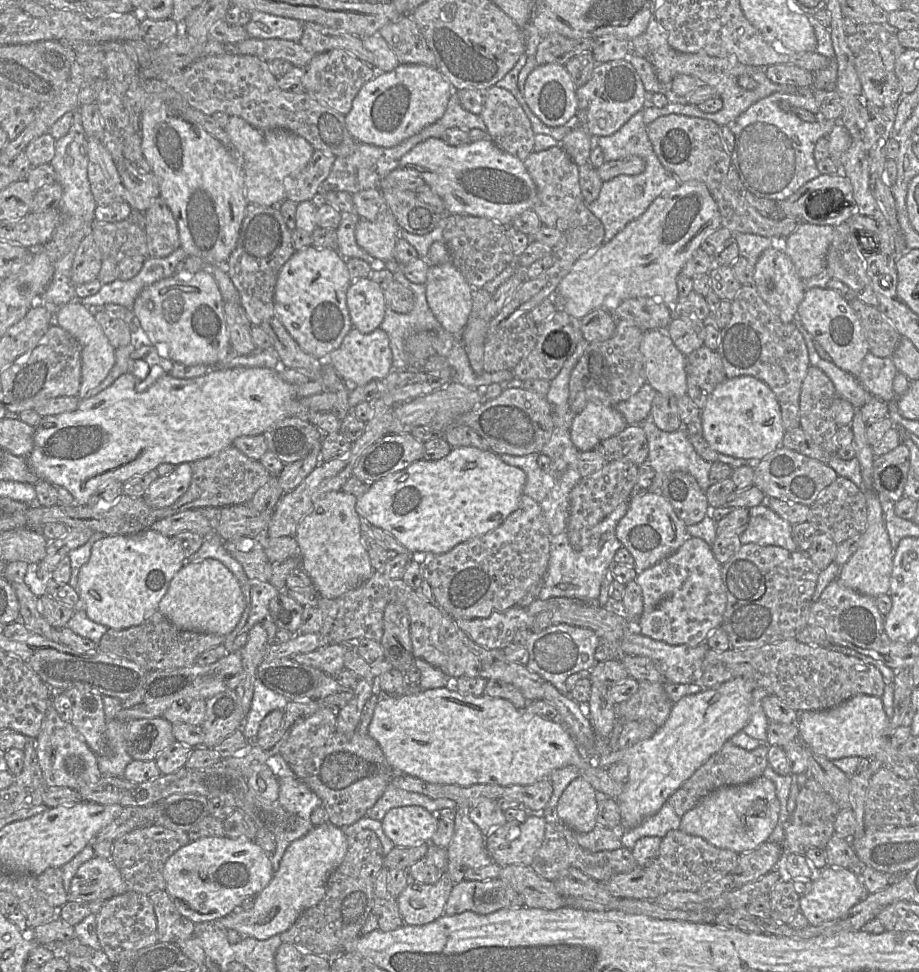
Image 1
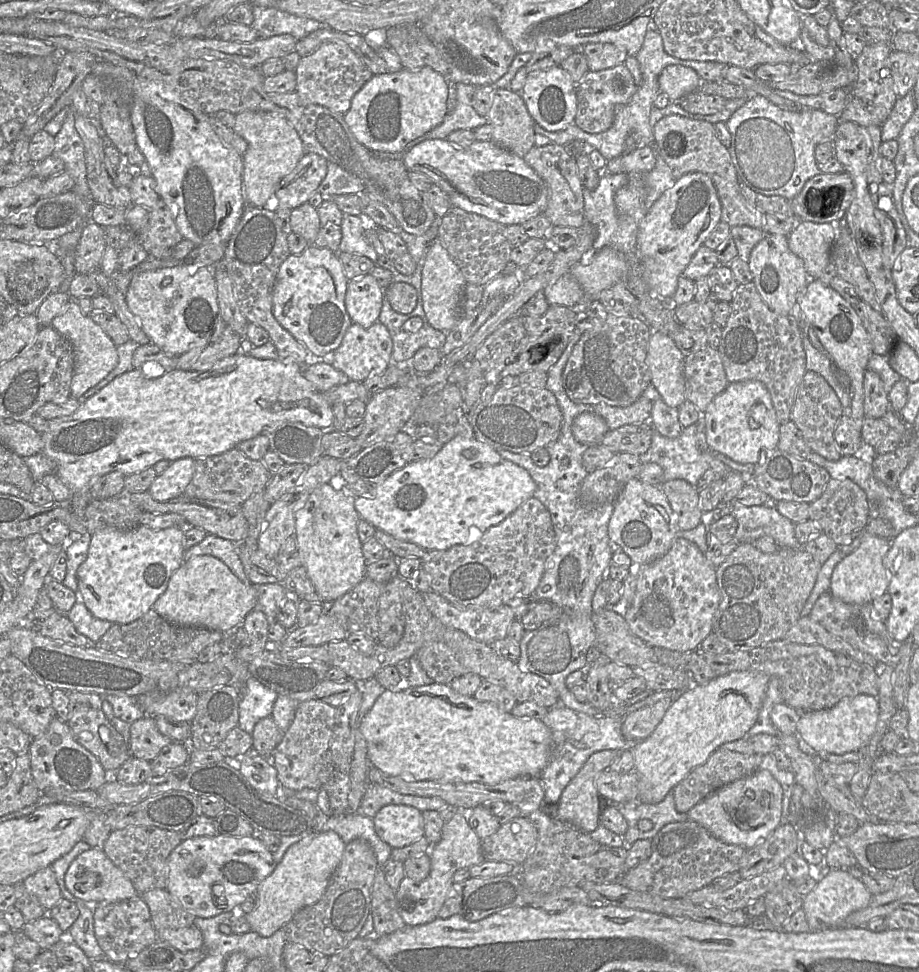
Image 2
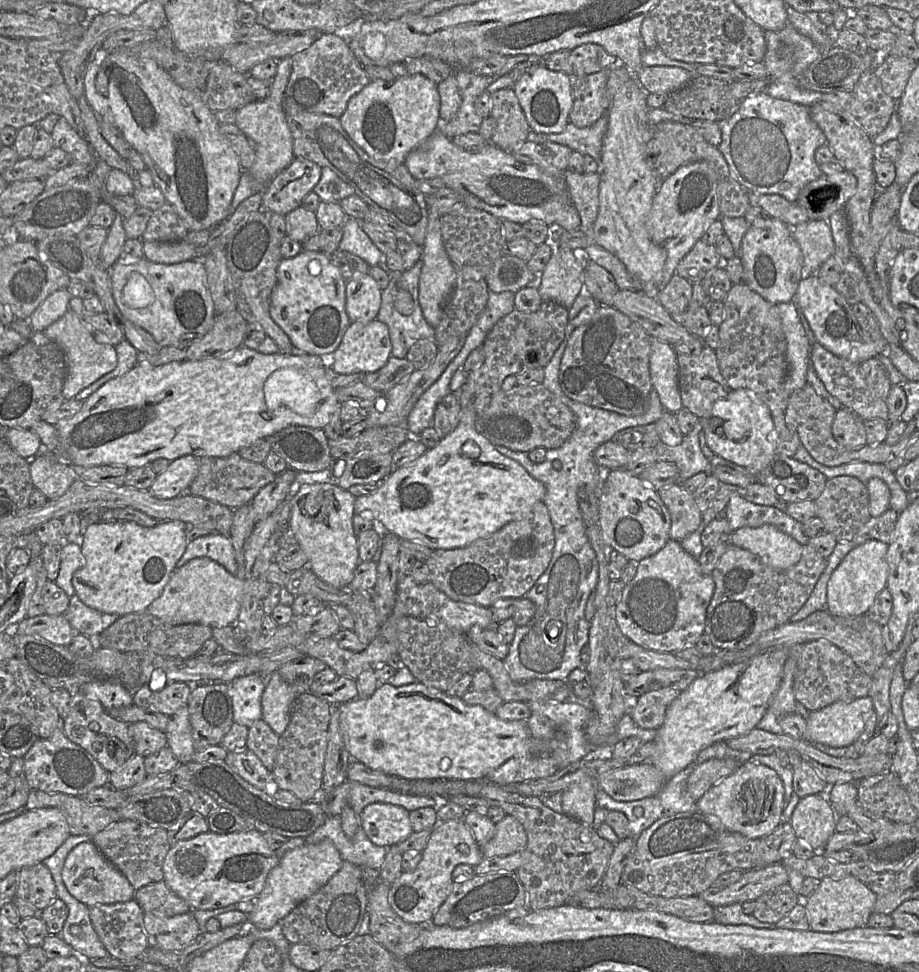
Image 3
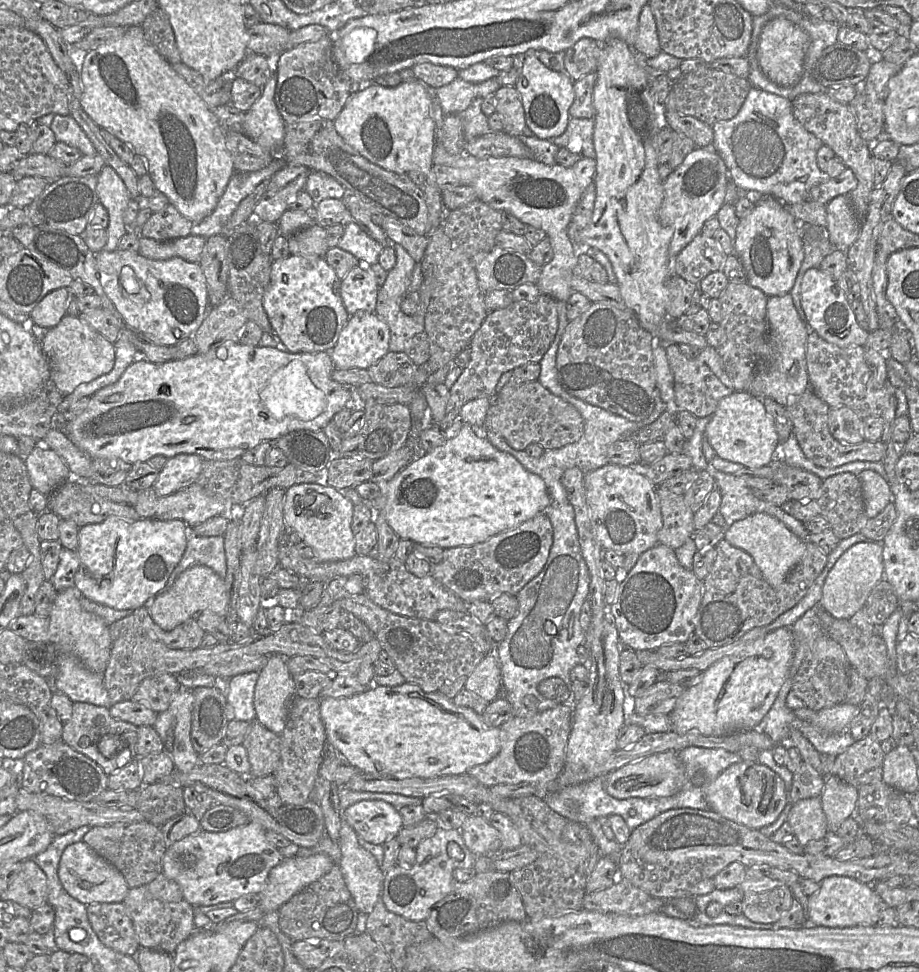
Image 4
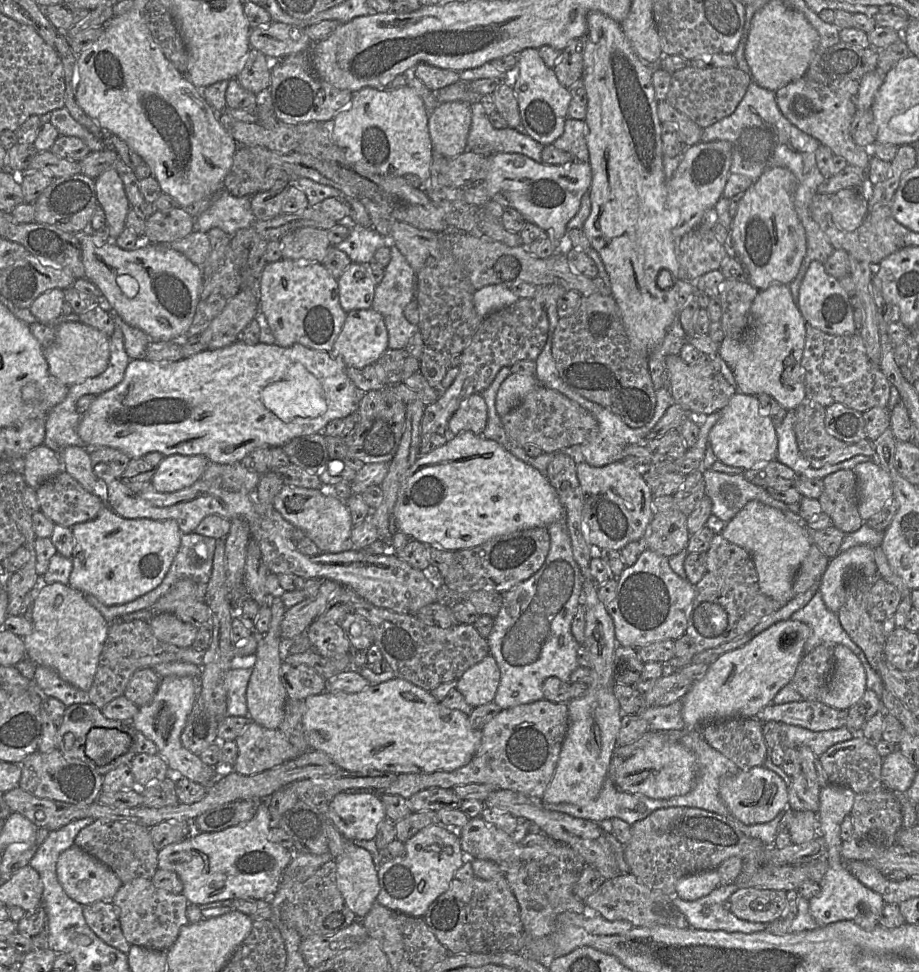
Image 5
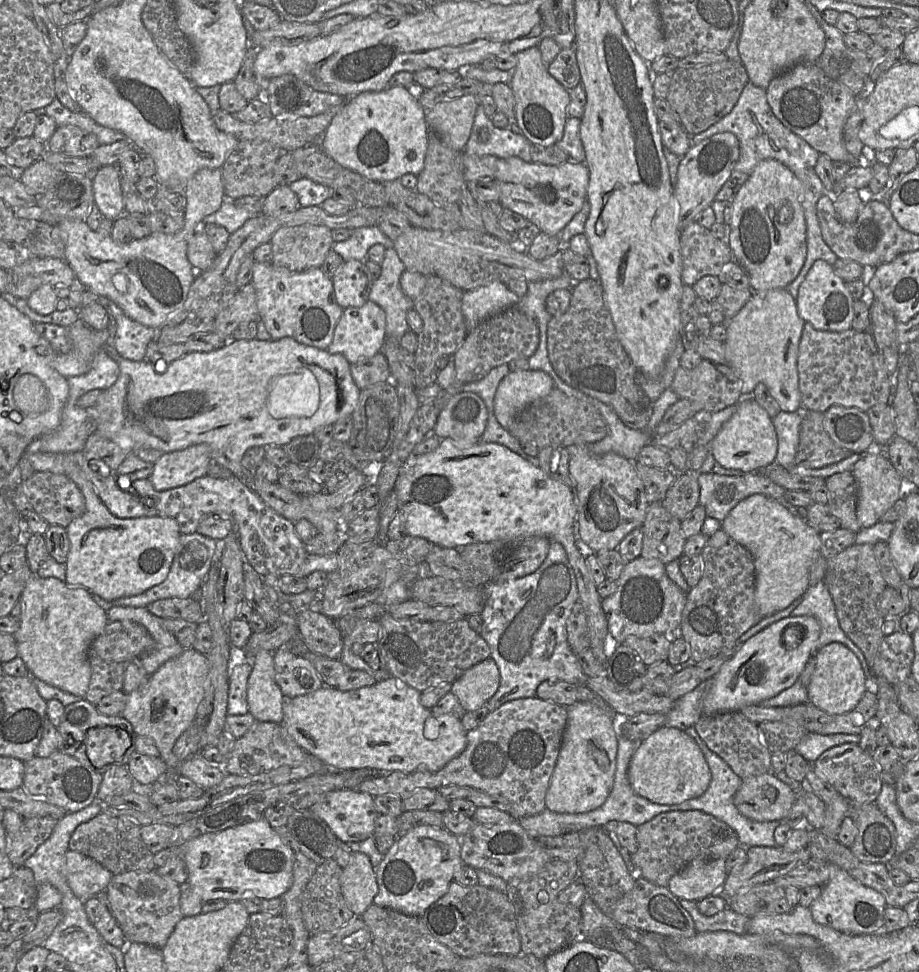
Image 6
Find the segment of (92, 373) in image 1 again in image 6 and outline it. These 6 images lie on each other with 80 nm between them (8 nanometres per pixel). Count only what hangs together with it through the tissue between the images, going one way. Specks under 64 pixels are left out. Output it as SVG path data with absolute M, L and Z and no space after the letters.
M81 319L68 327L71 350L57 354L53 367L65 378L86 374L96 353L109 339L109 332L95 330L83 323Z

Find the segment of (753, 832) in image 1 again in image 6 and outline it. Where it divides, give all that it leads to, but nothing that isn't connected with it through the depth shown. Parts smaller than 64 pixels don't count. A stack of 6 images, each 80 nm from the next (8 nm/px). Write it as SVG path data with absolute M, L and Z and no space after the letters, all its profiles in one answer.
M772 772L742 779L733 802L745 817L758 821L781 821L788 815L796 793Z

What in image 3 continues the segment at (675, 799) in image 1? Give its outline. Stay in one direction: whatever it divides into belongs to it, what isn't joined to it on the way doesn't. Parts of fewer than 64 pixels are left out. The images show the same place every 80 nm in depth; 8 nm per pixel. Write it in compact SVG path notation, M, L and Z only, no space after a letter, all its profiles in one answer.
M734 758L709 759L698 764L686 782L686 790L698 801L713 785L731 775L740 765Z

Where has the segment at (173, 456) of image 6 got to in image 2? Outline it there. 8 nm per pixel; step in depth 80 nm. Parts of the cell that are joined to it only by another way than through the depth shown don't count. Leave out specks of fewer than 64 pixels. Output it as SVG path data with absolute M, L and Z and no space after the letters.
M185 457L171 462L169 467L157 475L151 483L148 493L158 502L166 502L181 496L195 470L195 459Z

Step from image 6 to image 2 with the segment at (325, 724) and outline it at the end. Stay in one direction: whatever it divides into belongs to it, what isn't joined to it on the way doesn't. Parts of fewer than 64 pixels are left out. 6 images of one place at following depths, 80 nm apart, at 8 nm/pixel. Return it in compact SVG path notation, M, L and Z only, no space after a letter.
M439 683L419 687L400 687L397 691L385 689L369 712L363 717L359 730L367 743L367 757L370 766L378 768L385 774L399 776L406 781L461 781L496 784L518 777L539 776L546 767L552 751L552 733L542 720L536 718L517 718L511 713L500 710L494 703L478 701L473 696L463 696L455 692L450 685Z

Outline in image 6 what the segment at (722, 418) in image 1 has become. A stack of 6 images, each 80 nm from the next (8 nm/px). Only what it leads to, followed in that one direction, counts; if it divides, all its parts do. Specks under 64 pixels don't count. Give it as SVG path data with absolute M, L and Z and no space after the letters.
M754 399L739 401L737 405L736 412L712 440L712 453L716 462L724 468L748 473L775 461L777 434L772 419Z

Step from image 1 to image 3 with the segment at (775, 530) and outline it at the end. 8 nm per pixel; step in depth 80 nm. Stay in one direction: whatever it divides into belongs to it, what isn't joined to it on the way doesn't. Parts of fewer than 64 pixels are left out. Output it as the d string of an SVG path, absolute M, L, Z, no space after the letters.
M740 489L731 493L725 511L732 531L741 527L757 528L770 524L795 539L803 547L809 543L802 523L774 506L764 506L747 501L741 495Z

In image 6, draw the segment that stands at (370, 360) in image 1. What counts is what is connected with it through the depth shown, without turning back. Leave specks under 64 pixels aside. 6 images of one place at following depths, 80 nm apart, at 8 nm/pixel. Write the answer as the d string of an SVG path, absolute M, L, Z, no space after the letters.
M368 300L361 307L343 309L328 351L341 354L354 364L381 352L386 338L385 312Z

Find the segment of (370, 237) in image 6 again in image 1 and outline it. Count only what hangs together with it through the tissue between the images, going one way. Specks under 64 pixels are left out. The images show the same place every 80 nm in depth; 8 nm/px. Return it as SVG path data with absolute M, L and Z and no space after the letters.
M342 213L342 219L337 228L338 236L338 252L345 259L359 258L369 263L372 269L377 269L380 266L379 260L375 259L364 251L356 242L355 227L361 218L357 213Z

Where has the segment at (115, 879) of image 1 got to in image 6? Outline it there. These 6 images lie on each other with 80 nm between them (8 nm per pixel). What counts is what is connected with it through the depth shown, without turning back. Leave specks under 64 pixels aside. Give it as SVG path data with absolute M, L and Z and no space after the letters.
M69 849L64 856L64 866L68 885L83 904L105 891L113 877L113 874L96 860Z

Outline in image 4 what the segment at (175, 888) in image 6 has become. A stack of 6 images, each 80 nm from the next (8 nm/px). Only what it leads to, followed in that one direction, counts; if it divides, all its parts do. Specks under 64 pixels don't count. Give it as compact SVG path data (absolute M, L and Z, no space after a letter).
M146 885L130 888L123 902L140 947L154 951L166 952L171 955L177 946L186 940L196 929L194 924L193 905L185 899L179 902L164 902L153 898Z

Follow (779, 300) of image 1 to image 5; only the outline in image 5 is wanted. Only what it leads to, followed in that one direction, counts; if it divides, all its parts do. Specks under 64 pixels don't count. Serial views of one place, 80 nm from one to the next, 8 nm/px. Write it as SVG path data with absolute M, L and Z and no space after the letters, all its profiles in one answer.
M774 167L754 181L738 201L729 247L745 267L748 282L759 291L776 284L789 285L806 255L806 233L794 207L797 184L789 169Z

